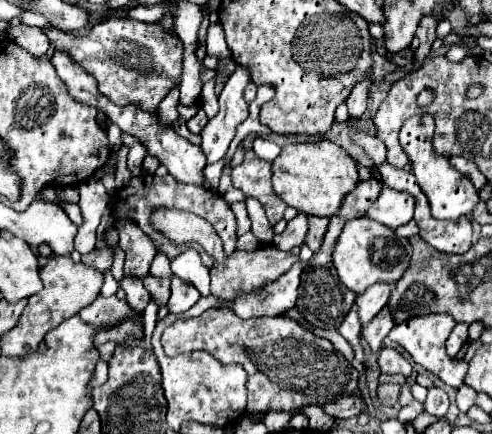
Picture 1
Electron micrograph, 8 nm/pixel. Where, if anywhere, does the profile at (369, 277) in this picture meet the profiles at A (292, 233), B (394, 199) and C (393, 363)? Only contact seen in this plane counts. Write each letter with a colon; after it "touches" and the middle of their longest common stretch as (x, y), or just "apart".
A: apart
B: touches (379, 222)
C: apart

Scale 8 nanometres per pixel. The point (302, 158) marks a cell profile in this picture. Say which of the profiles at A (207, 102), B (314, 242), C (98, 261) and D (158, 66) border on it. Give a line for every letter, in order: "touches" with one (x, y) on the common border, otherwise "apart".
A: apart
B: touches (319, 216)
C: apart
D: apart

